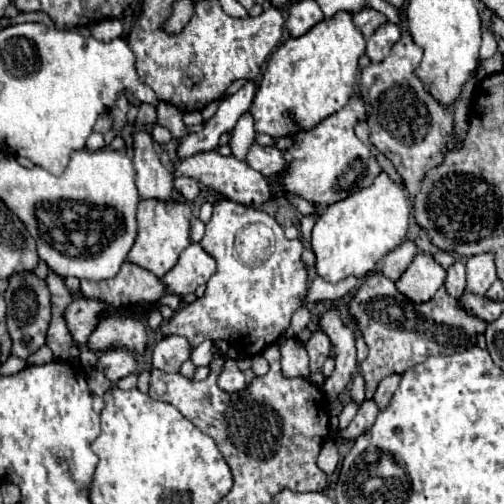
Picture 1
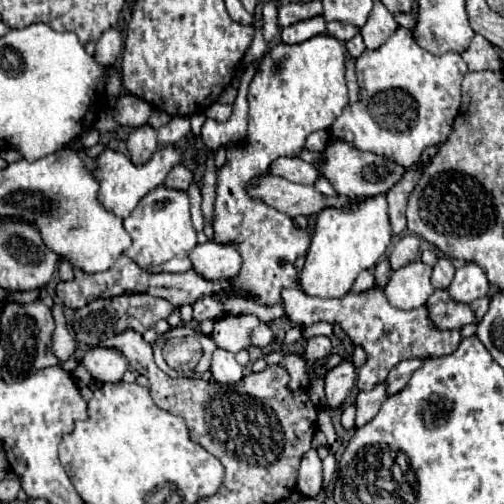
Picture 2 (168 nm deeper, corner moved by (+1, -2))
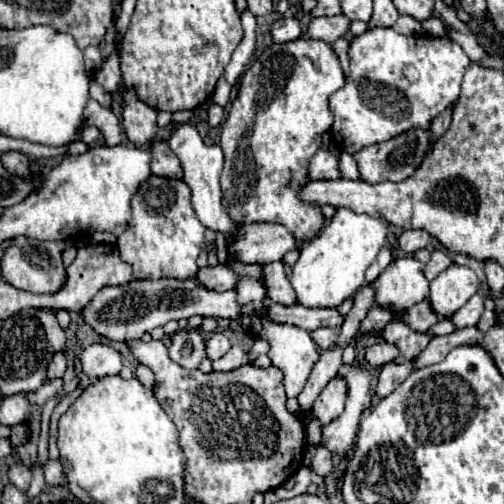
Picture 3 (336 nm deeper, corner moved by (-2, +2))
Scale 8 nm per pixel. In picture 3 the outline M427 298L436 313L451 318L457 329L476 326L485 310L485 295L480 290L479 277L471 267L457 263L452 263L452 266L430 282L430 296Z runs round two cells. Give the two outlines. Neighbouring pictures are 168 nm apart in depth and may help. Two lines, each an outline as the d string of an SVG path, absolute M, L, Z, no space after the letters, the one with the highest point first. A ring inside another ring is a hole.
M452 263L452 266L430 282L430 296L427 298L436 313L451 318L479 292L480 280L476 272L471 267Z
M483 292L473 295L460 310L451 316L452 323L457 329L474 327L482 317L485 310L485 295Z

